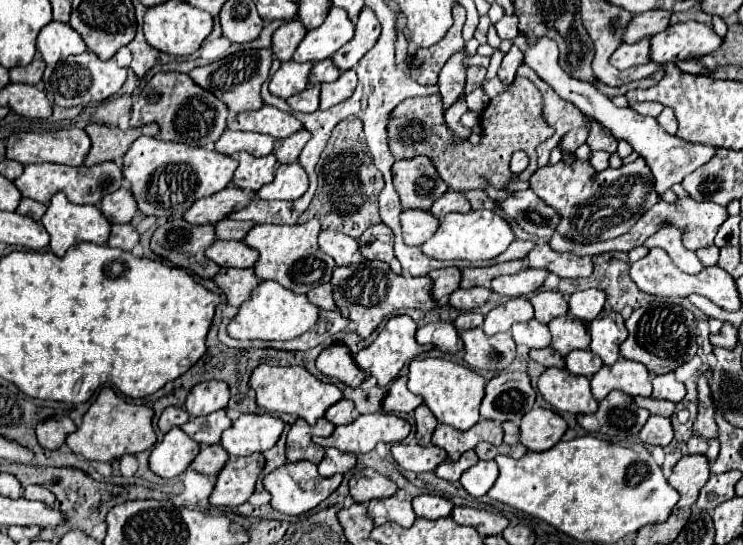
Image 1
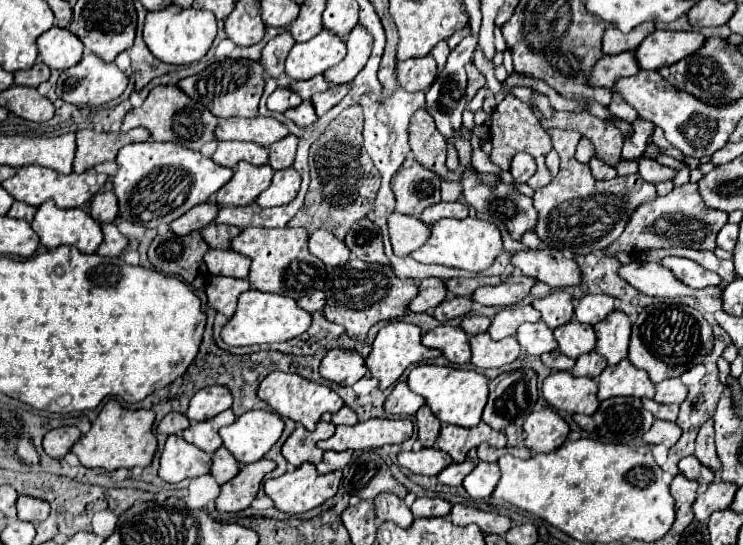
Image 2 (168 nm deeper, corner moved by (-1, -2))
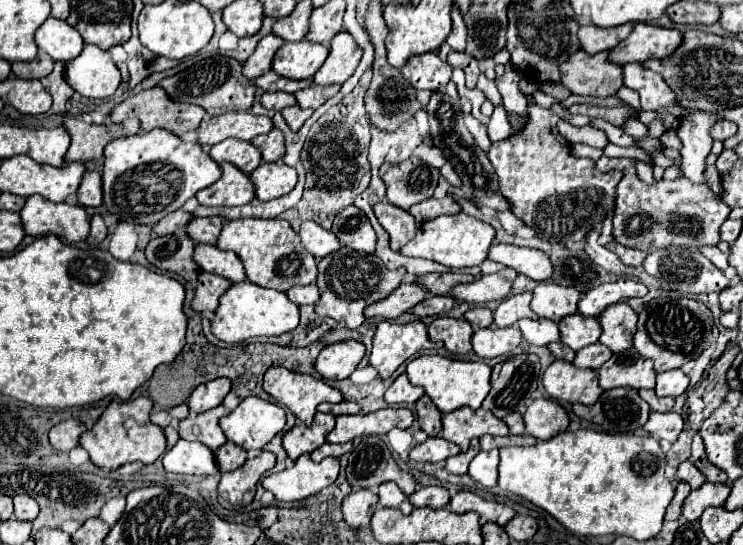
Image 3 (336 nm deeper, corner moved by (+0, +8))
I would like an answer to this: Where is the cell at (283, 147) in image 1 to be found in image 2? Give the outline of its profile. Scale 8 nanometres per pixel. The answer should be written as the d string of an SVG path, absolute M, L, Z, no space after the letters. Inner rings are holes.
M286 135L278 143L272 143L268 149L268 163L274 171L278 169L288 169L292 167L292 159L296 155L296 137Z

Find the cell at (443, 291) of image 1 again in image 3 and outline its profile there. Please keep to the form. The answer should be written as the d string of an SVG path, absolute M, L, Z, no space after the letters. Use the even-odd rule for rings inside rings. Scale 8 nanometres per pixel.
M405 281L383 301L369 305L365 309L365 315L367 317L377 315L377 317L383 317L383 319L395 319L401 313L413 309L419 301L423 301L425 295L427 295L427 289L419 289L419 285L415 285L415 281Z

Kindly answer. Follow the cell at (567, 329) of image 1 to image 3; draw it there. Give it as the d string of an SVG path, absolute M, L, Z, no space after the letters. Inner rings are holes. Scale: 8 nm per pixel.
M581 313L563 317L559 321L559 331L561 331L561 341L569 345L573 351L595 343L601 335L599 321L595 317L583 317Z

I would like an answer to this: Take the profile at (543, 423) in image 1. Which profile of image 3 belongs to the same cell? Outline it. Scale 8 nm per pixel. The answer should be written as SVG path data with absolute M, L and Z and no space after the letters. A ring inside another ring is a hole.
M535 399L525 413L527 433L535 439L551 439L569 427L569 415L565 409L551 399Z

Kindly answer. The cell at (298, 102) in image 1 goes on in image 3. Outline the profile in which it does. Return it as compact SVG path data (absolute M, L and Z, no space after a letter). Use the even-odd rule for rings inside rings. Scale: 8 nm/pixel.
M295 105L295 107L287 107L287 109L283 109L281 113L283 113L287 125L289 125L293 131L299 131L301 125L313 115L311 109L301 109L299 105Z

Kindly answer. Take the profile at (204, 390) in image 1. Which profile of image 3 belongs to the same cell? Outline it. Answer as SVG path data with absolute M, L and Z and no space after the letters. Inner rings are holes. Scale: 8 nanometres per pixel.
M213 379L203 385L199 385L191 397L189 397L189 409L193 413L203 413L207 409L213 409L223 403L225 395L231 391L231 381L229 379Z

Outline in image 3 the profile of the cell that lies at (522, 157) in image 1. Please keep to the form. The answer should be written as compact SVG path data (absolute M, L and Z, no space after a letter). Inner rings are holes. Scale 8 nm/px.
M533 95L527 113L529 123L519 135L491 143L489 161L499 175L499 193L537 237L551 243L563 243L565 239L583 243L583 237L615 211L615 189L623 171L601 173L591 159L573 157L569 141L557 131L559 117L551 109L537 107Z

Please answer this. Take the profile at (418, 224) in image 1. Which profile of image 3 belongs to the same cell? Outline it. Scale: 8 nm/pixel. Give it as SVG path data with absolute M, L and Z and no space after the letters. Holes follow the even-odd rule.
M389 201L377 203L373 211L379 223L383 225L383 229L389 233L393 251L399 251L403 245L407 245L407 241L411 241L411 237L415 237L417 223L415 219L409 217L409 211L399 209L397 205L391 205Z

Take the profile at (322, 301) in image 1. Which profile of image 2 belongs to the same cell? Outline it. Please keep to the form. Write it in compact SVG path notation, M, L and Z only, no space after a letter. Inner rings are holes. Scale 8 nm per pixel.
M314 291L312 295L306 295L304 299L300 299L300 301L298 301L298 307L302 307L304 311L314 313L314 311L322 311L324 303L326 303L324 293L322 293L322 291Z

